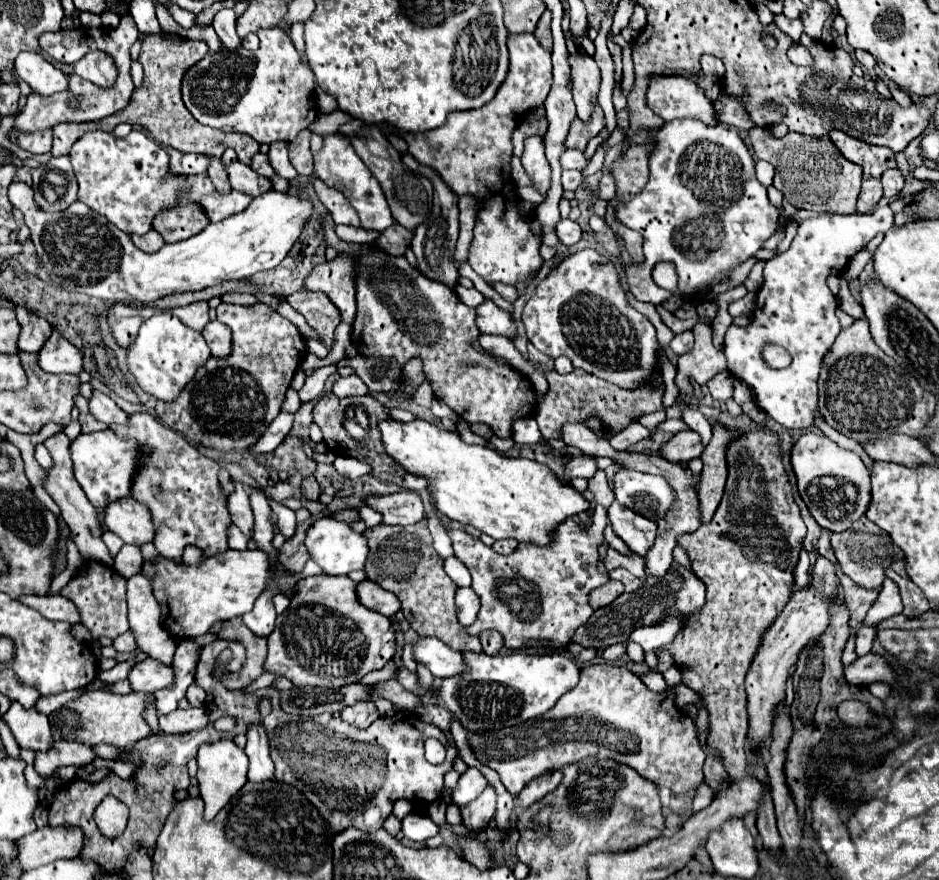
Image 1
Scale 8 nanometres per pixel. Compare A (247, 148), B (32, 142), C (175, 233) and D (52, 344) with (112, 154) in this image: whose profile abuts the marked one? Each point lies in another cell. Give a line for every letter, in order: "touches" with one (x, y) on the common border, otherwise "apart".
A: touches (86, 133)
B: apart
C: touches (177, 204)
D: apart

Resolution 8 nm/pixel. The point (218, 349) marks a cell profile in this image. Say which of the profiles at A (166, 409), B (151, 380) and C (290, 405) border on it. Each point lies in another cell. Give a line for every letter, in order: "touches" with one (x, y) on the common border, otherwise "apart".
A: touches (231, 339)
B: touches (206, 343)
C: apart

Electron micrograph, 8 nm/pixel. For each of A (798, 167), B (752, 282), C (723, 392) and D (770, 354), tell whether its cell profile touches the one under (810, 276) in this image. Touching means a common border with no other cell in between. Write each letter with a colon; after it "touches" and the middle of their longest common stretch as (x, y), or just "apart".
A: touches (852, 213)
B: touches (762, 276)
C: touches (731, 373)
D: touches (782, 348)

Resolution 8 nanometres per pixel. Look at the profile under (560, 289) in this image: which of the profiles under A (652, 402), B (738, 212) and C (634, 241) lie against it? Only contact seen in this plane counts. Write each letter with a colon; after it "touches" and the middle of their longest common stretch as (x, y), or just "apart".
A: touches (614, 383)
B: touches (602, 253)
C: apart

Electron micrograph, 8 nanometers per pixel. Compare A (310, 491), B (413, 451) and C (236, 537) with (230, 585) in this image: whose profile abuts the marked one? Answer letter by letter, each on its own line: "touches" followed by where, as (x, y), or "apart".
A: apart
B: apart
C: touches (237, 549)

